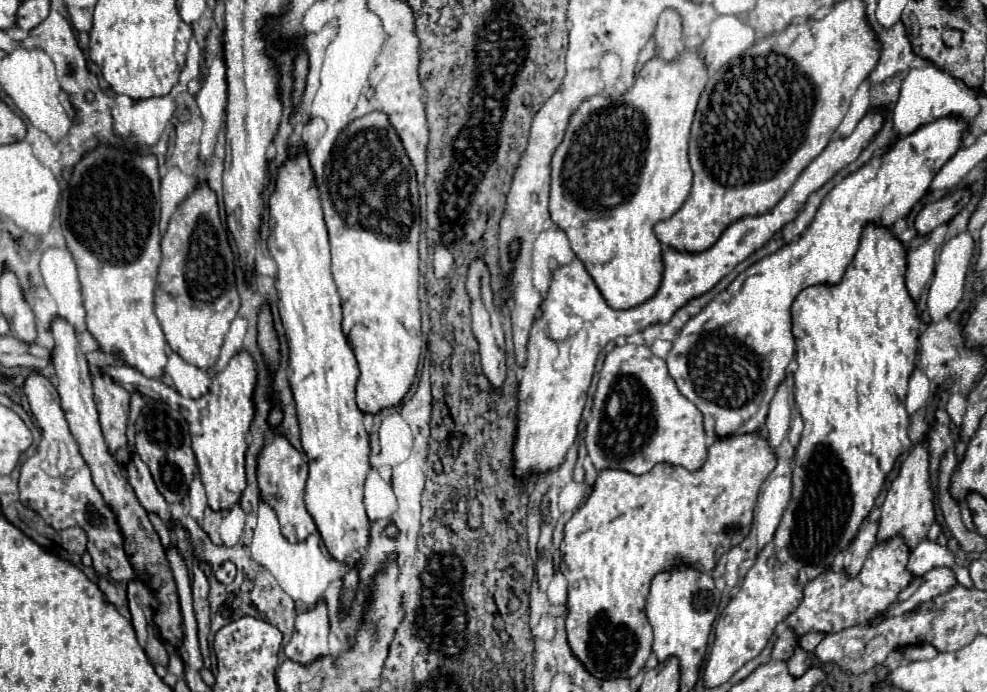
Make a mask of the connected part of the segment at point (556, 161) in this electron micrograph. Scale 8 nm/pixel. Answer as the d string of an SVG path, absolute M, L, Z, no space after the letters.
M686 48L680 54L680 58L676 58L676 62L660 62L660 58L652 58L638 72L636 84L626 94L622 94L618 98L592 96L586 102L582 102L582 106L576 110L576 114L572 114L566 136L564 136L562 144L556 148L556 152L552 156L552 190L550 190L550 216L552 216L552 222L560 230L566 232L572 250L576 252L576 256L586 266L586 270L592 276L592 280L596 282L600 294L616 310L636 308L642 302L650 300L658 292L658 286L662 282L662 270L664 270L662 244L658 242L658 238L654 234L654 224L674 216L680 210L680 206L684 204L684 200L688 198L688 194L690 194L692 170L690 170L690 164L688 164L688 138L690 138L690 124L692 124L692 118L694 118L694 112L696 112L696 104L698 104L698 98L700 98L700 94L702 94L702 90L706 86L706 80L708 80L708 70L706 70L706 64L700 60L698 50L688 50Z

